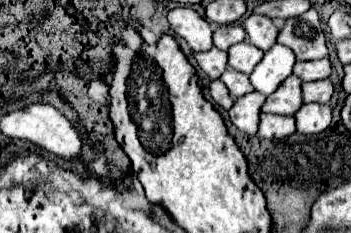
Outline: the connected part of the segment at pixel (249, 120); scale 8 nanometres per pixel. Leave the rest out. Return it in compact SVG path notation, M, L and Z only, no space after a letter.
M250 92L246 96L236 98L234 106L228 110L232 124L246 134L256 134L258 132L258 116L260 108L264 104L266 96L260 92Z

